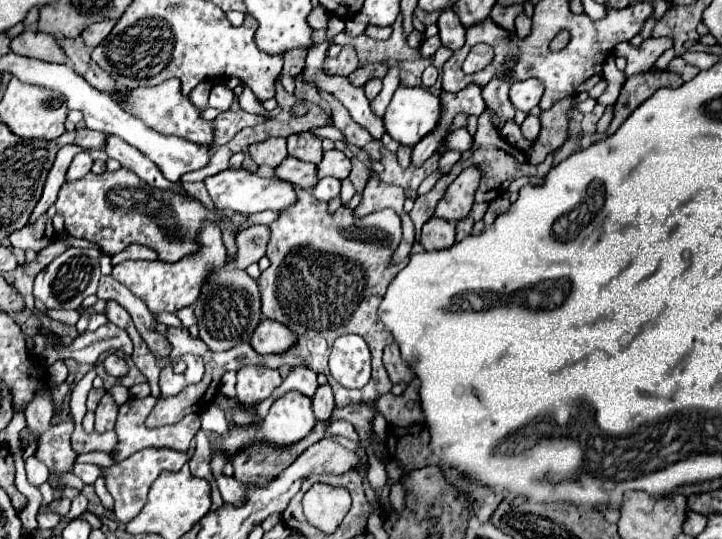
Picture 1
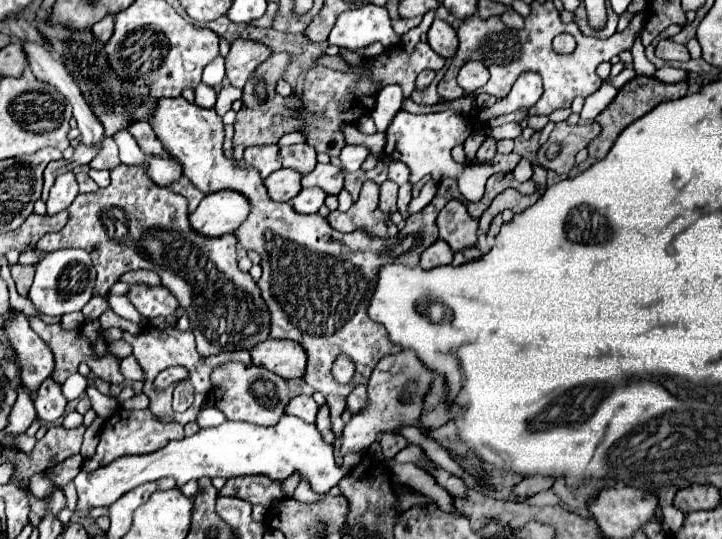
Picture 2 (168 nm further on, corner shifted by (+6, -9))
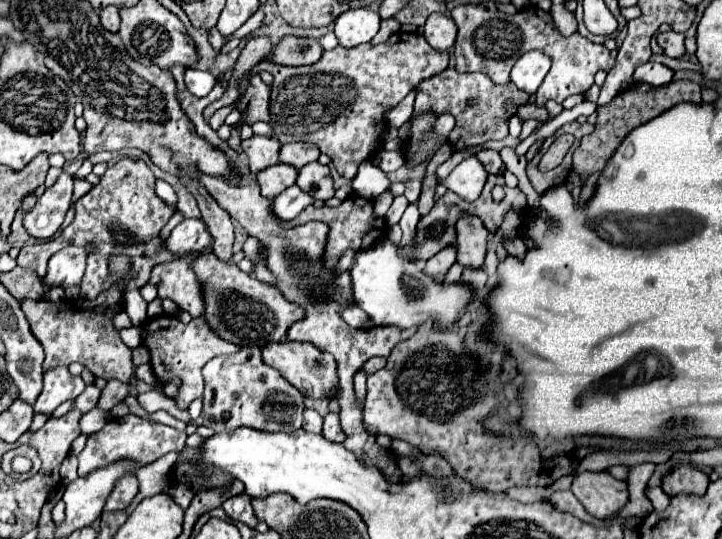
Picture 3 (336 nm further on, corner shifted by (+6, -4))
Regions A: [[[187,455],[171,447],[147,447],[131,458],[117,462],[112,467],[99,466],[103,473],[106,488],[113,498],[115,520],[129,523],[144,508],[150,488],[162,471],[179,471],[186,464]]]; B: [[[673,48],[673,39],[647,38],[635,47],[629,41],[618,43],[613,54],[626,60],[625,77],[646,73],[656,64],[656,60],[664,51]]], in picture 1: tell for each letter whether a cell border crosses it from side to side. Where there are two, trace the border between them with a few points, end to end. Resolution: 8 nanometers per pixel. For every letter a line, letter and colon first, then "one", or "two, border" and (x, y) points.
A: one
B: one

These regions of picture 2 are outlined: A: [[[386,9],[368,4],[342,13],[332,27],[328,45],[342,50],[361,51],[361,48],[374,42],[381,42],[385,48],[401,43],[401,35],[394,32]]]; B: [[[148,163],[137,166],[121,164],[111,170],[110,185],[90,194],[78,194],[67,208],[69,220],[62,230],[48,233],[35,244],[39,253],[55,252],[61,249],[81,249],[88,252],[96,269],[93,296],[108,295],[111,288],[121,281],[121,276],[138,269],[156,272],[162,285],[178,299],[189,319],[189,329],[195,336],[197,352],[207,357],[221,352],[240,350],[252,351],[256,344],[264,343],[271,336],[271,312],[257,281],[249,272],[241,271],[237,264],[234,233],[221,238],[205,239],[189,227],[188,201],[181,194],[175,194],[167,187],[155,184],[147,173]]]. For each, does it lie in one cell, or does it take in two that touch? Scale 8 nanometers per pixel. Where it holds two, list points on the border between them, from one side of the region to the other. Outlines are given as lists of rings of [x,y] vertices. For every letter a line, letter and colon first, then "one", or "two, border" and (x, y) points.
A: one
B: one

